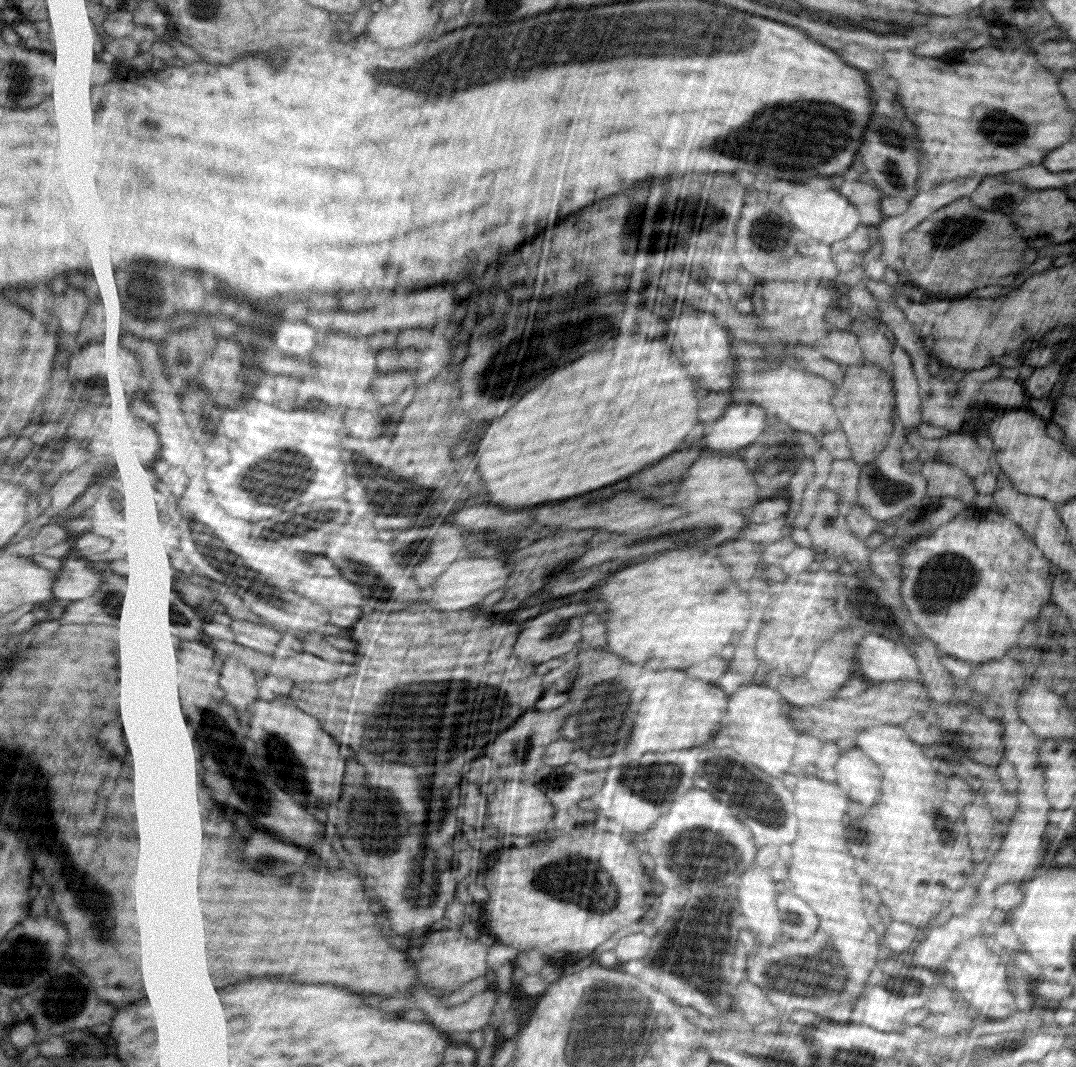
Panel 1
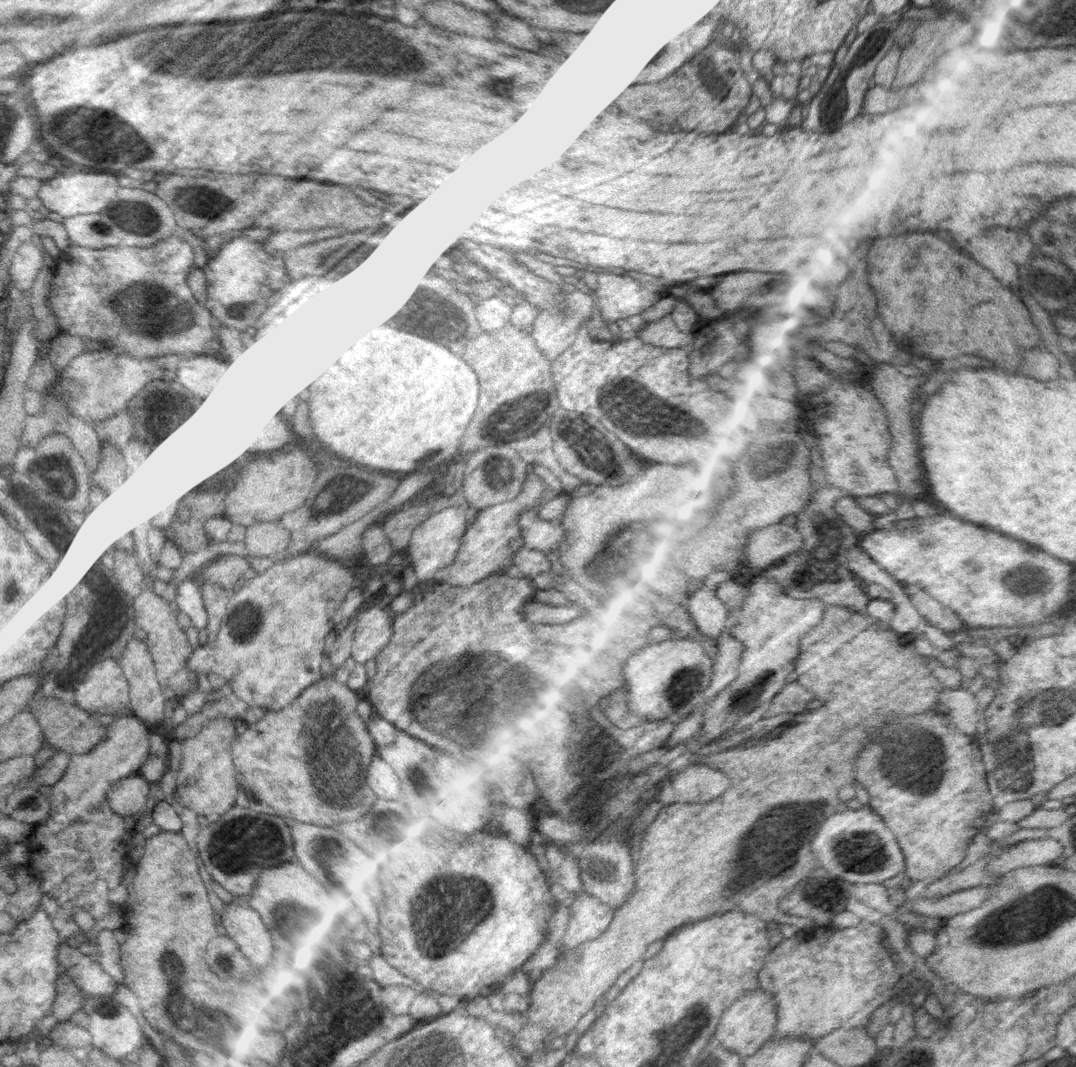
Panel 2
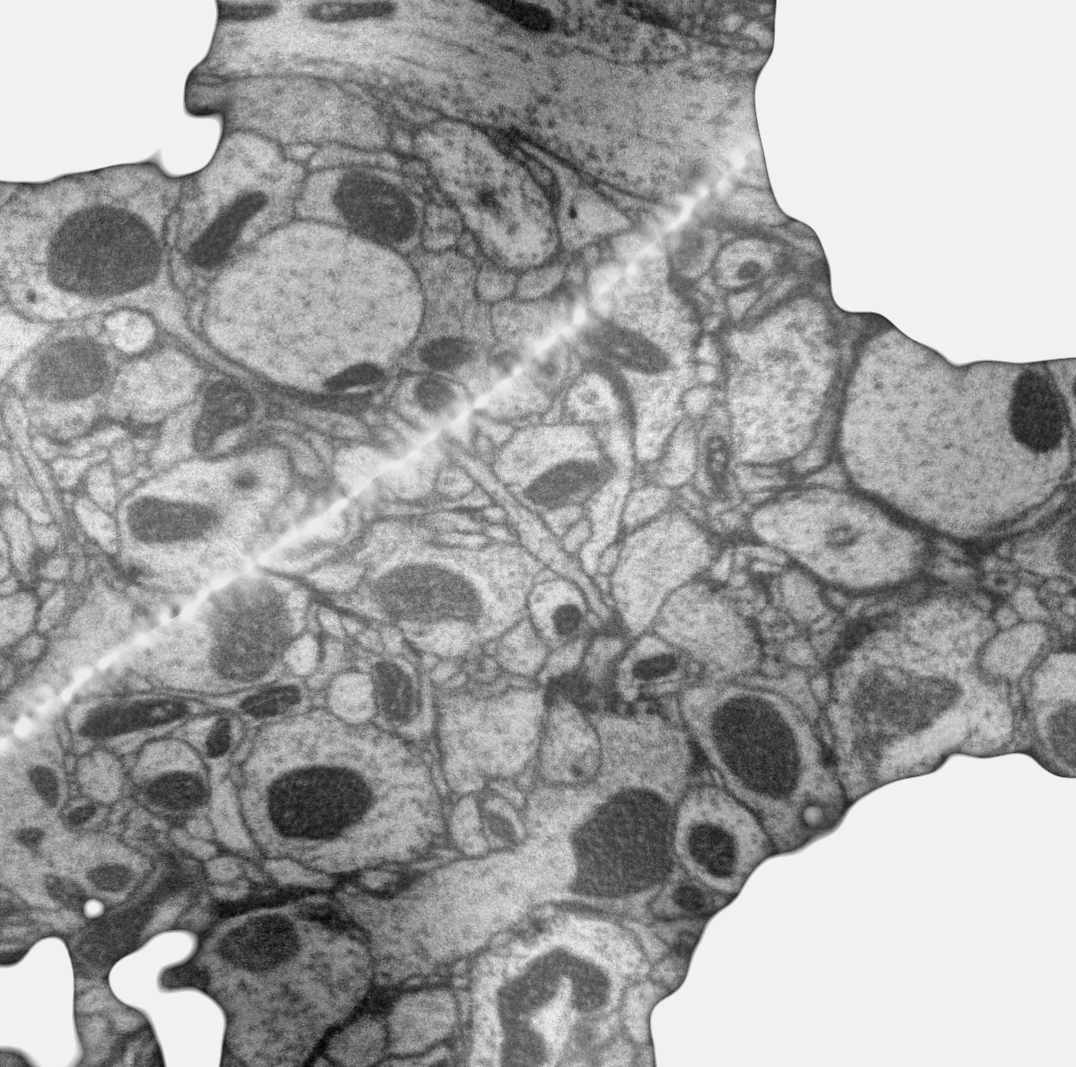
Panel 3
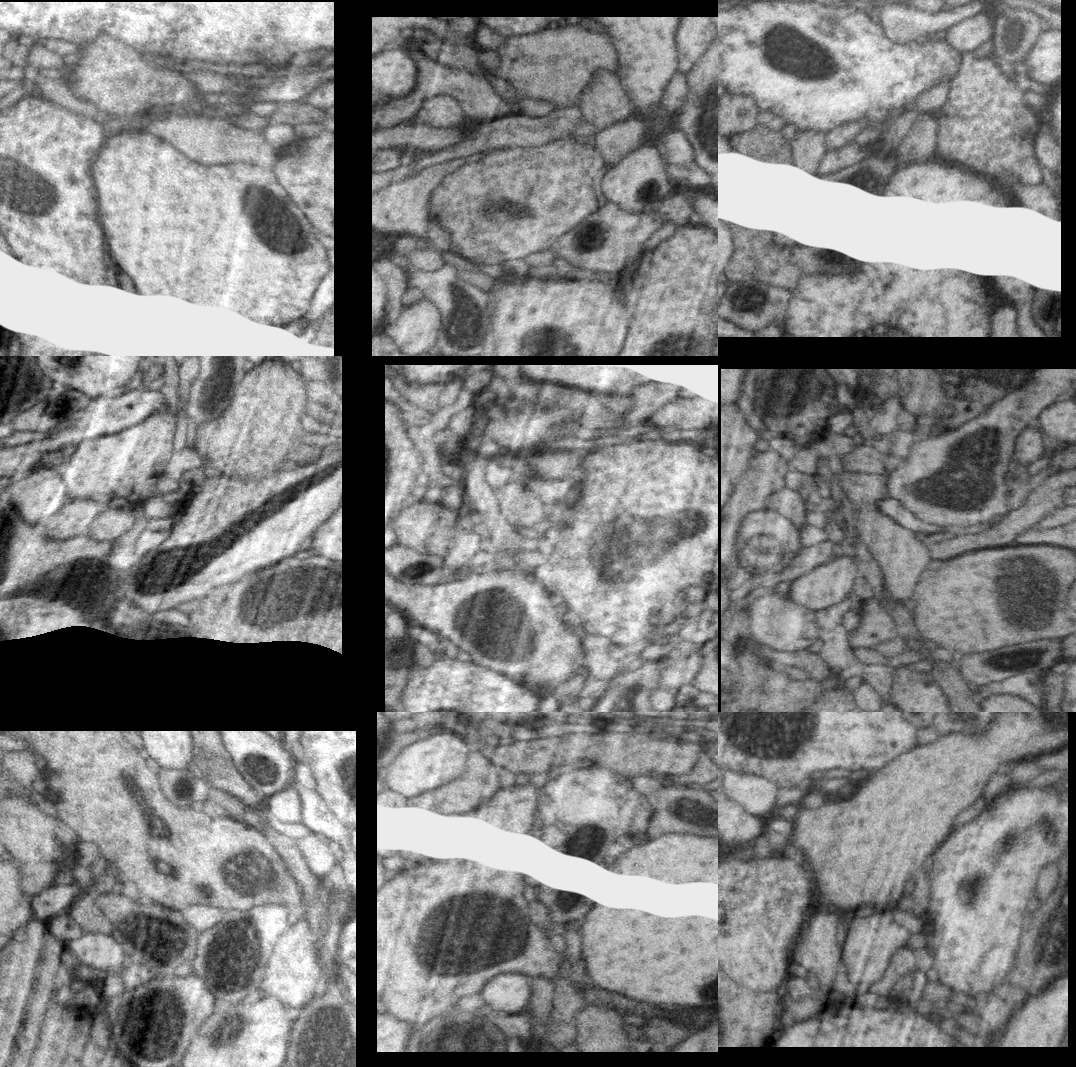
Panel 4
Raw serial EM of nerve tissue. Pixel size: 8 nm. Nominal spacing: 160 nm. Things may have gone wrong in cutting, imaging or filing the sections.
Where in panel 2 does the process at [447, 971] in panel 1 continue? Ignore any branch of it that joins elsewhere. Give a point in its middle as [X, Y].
[587, 919]

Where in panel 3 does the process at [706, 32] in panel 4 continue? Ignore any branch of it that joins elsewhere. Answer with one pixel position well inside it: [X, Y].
[651, 335]

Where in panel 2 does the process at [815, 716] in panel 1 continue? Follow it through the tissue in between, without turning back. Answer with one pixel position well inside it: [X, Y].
[66, 727]

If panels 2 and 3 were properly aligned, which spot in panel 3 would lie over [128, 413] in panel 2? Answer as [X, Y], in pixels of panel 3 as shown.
[41, 370]

